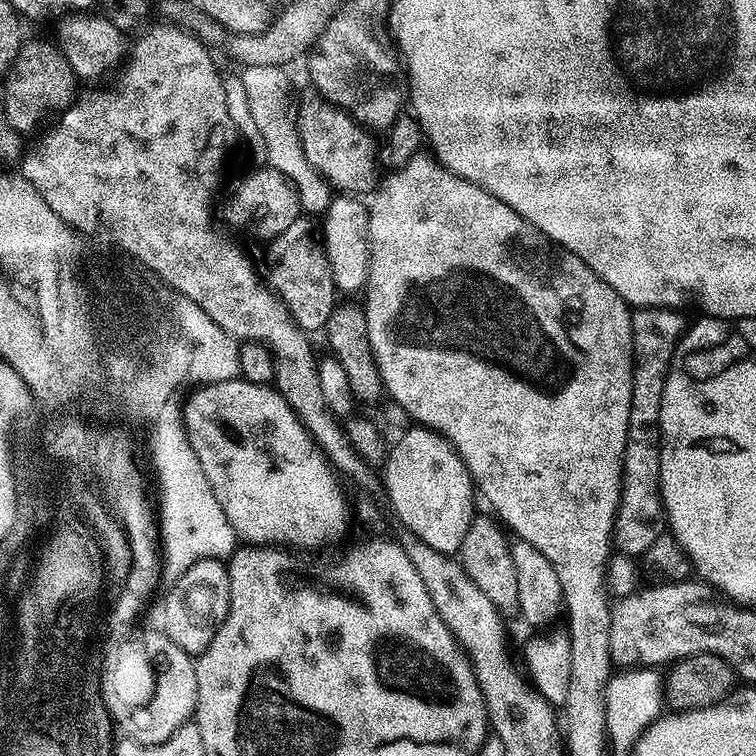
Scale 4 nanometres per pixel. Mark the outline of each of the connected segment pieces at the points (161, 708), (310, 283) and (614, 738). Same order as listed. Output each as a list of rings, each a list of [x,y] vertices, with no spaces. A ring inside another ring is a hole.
[[[148,630],[148,648],[152,648],[152,660],[160,664],[160,688],[156,688],[156,700],[152,700],[152,704],[148,704],[144,712],[136,712],[136,716],[124,716],[124,724],[119,731],[137,744],[161,744],[174,730],[193,719],[196,711],[196,662],[190,653],[182,650],[182,646],[174,646],[170,638],[155,630]]]
[[[301,218],[290,222],[290,226],[286,226],[286,230],[282,230],[282,234],[278,234],[276,239],[267,245],[268,248],[268,280],[266,276],[266,284],[274,293],[275,297],[283,305],[285,311],[288,312],[293,323],[297,328],[305,334],[313,334],[327,325],[333,308],[338,304],[338,293],[336,285],[332,282],[332,275],[328,266],[328,255],[324,252],[324,245],[321,237],[318,235],[318,228],[311,224],[308,218]]]
[[[632,666],[608,677],[604,688],[604,731],[607,743],[616,752],[631,753],[636,740],[653,723],[660,720],[665,707],[664,682],[661,673],[652,666]]]

